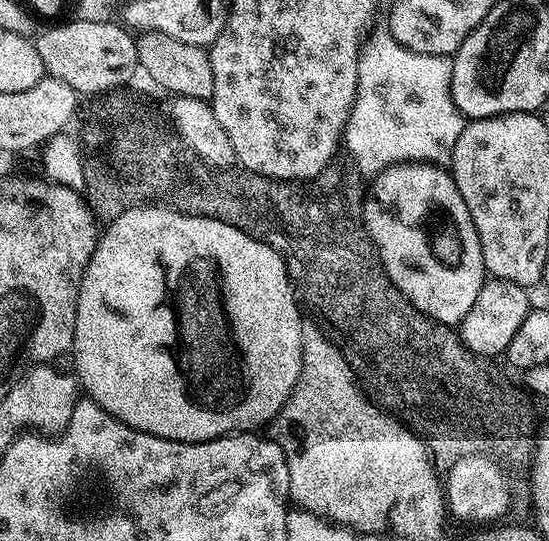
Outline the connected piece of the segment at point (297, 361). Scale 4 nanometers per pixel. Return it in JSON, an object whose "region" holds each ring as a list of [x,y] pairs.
{"region":[[[140,204],[106,223],[99,235],[93,256],[83,273],[77,296],[77,320],[73,332],[70,357],[75,357],[74,373],[86,397],[109,412],[121,424],[137,432],[152,434],[174,442],[208,442],[227,434],[255,432],[275,421],[289,400],[303,367],[304,319],[299,319],[297,291],[287,274],[283,255],[267,243],[239,231],[221,220],[183,214],[163,204]]]}

